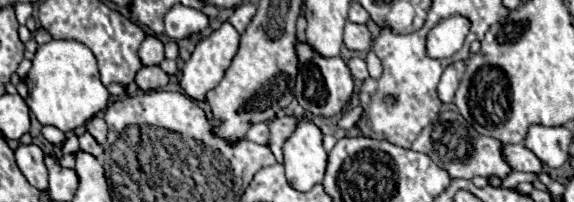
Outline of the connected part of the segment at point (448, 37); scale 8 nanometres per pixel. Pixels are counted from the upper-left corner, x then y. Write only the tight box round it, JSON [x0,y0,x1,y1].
[430,16,470,58]

